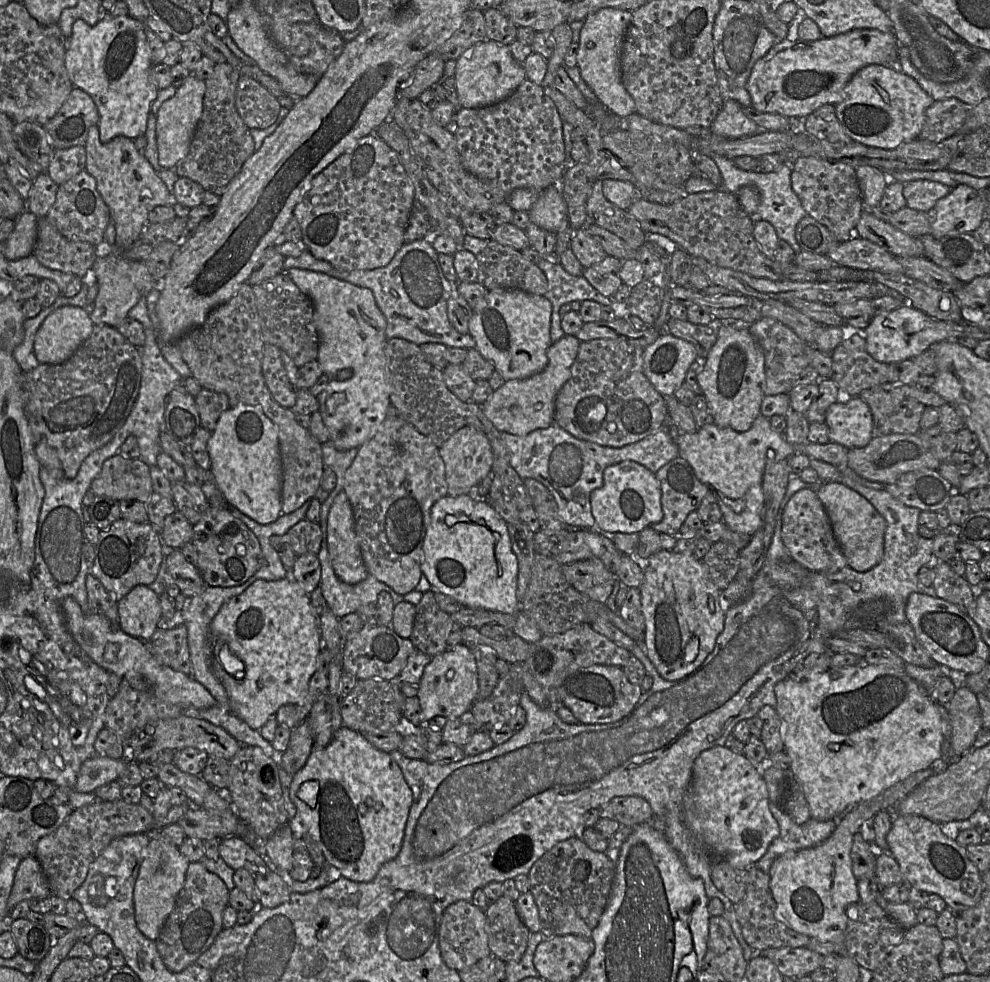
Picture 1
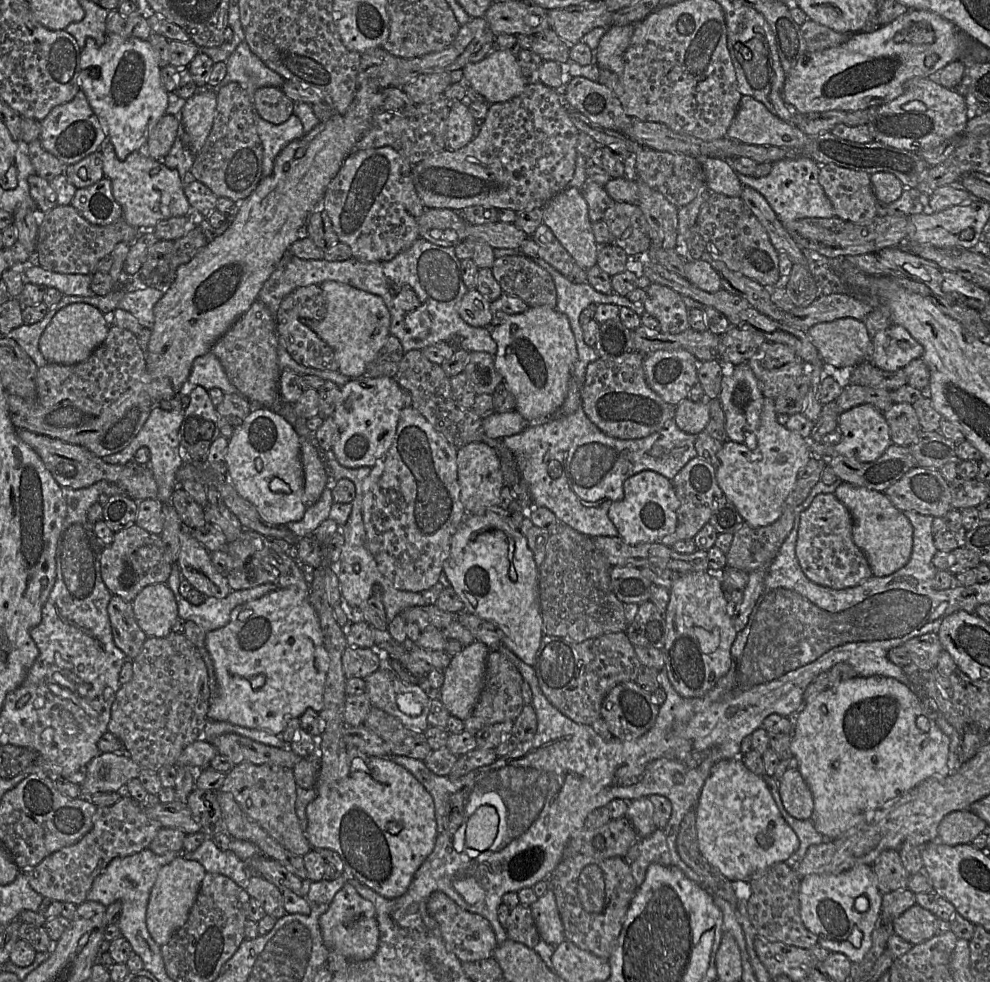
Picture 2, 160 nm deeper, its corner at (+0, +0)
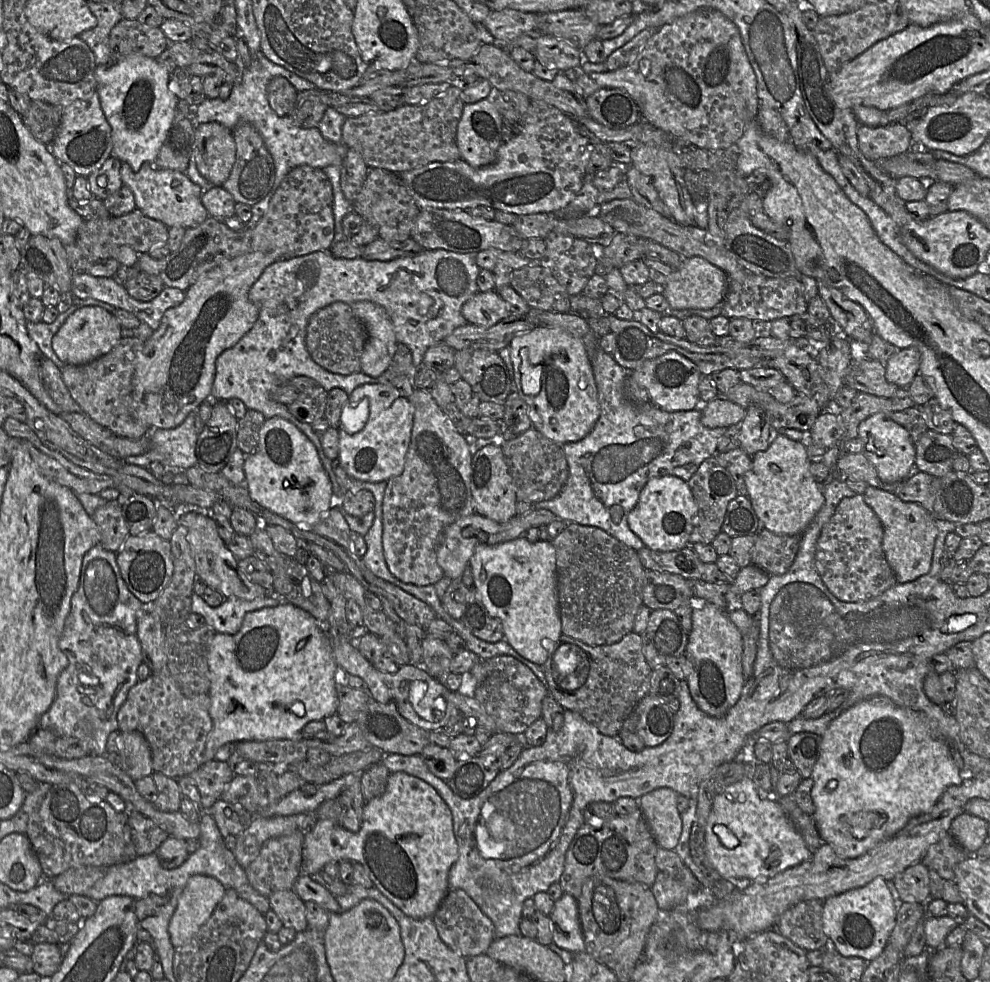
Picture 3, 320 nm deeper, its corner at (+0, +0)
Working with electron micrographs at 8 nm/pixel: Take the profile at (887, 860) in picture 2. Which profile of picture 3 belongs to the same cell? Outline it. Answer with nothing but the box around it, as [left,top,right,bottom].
[890,862,932,903]

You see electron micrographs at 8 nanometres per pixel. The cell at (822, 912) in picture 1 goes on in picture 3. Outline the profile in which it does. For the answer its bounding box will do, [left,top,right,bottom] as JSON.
[823,877,901,958]

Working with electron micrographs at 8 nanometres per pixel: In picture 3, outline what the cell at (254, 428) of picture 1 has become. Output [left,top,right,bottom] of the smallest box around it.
[244,417,333,525]

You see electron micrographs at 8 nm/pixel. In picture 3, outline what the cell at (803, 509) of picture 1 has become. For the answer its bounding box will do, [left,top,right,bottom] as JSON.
[815,495,898,602]

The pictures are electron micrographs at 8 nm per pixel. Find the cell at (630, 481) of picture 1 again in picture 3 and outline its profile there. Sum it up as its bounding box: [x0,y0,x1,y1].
[628,475,698,552]

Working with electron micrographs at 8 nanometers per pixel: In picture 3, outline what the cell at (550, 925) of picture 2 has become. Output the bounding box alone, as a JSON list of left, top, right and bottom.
[549,893,585,953]

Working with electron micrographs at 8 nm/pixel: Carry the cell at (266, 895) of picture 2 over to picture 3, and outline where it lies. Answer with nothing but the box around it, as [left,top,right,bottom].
[268,890,309,933]

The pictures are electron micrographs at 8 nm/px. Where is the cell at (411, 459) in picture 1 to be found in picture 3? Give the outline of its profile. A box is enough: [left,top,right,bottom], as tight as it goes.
[382,389,474,586]

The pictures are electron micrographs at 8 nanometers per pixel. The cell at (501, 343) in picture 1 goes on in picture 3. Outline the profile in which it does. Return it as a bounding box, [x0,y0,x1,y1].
[509,326,600,445]

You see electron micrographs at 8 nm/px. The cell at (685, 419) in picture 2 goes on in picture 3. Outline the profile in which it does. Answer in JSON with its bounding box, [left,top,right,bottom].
[698,396,746,428]

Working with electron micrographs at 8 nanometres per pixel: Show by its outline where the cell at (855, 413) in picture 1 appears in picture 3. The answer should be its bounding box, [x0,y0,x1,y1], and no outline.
[858,414,916,483]

